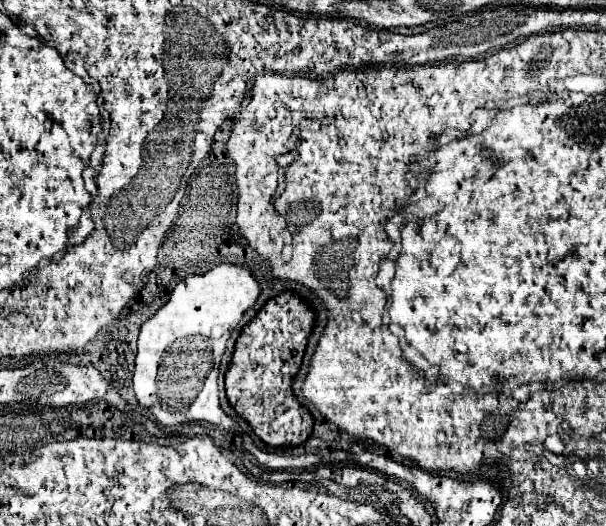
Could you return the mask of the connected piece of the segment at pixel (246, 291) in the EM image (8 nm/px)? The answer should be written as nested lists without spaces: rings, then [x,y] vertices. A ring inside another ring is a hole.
[[[222,263],[204,275],[182,279],[166,305],[142,325],[132,383],[138,405],[148,409],[158,425],[206,423],[218,429],[231,429],[234,421],[222,411],[218,401],[218,365],[230,331],[244,311],[254,305],[258,293],[258,283],[246,267]]]

